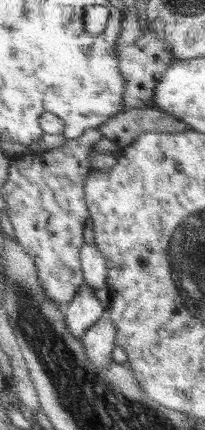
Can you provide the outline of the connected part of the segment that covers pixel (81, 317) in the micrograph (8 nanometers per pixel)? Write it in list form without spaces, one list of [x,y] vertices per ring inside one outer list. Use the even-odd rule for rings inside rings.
[[[84,283],[75,297],[65,305],[65,325],[75,339],[81,339],[85,331],[104,316],[105,307],[92,291],[93,289]]]

